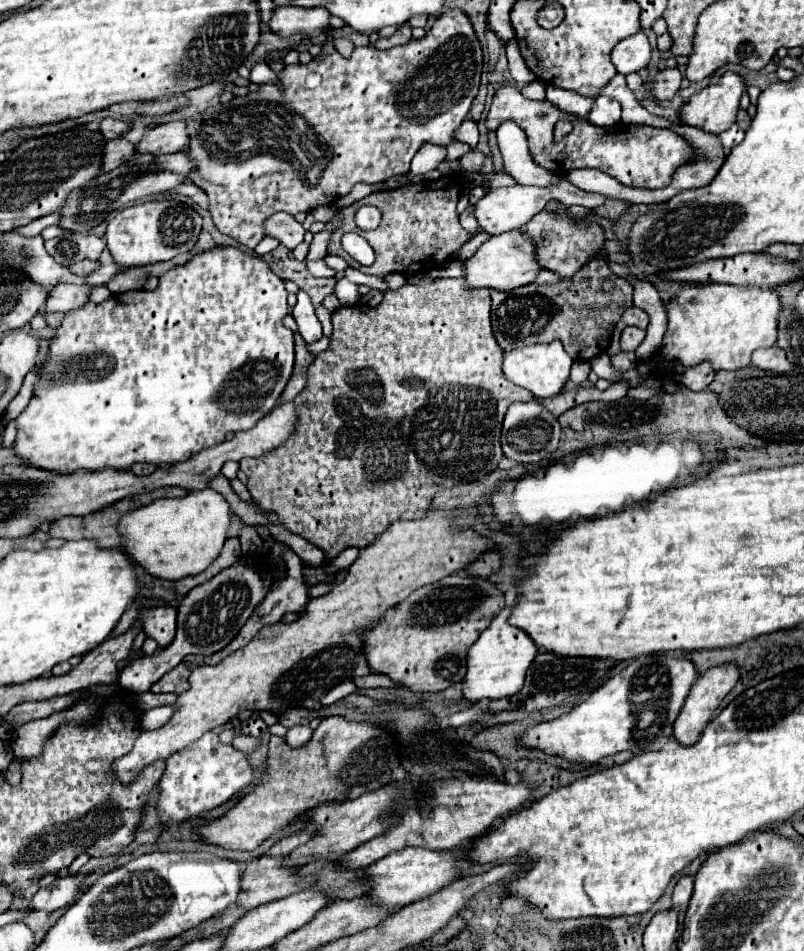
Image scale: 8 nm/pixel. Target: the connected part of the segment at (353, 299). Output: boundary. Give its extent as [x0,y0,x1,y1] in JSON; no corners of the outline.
[333,279,361,305]

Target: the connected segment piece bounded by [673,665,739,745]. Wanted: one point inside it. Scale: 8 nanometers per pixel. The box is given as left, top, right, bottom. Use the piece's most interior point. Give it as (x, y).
(706, 695)

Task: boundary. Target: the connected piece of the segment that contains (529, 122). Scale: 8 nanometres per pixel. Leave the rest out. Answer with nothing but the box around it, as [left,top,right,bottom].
[485,85,695,189]

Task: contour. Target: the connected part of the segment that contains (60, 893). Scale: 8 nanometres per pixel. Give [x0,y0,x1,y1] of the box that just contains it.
[29,875,83,911]

